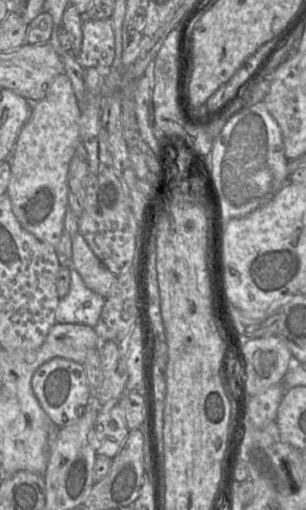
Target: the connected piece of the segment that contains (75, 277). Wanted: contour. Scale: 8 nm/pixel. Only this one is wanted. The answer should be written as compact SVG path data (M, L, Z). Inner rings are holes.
M75 268L69 270L70 288L68 294L59 300L55 311L56 323L85 324L94 328L105 298L89 289Z

